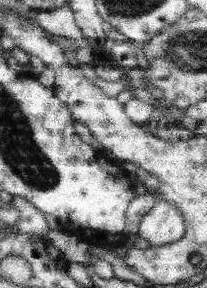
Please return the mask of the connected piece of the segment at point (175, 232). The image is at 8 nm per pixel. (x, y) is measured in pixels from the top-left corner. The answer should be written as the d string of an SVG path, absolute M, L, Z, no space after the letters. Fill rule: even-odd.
M157 199L140 224L138 234L149 242L150 248L171 245L186 232L183 215L167 200Z

